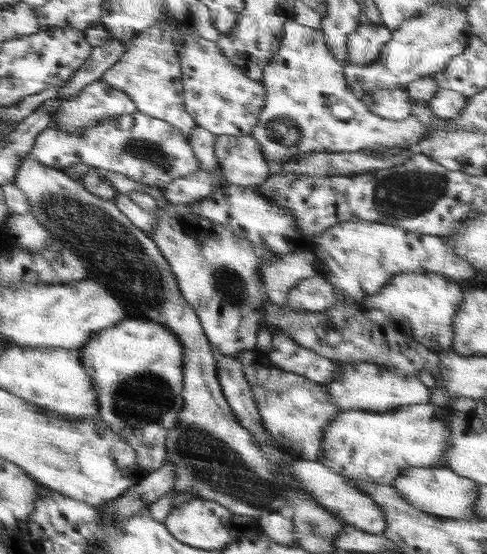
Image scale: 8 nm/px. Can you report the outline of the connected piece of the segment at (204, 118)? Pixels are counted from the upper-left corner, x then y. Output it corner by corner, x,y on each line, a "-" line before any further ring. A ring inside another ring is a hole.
185,26
183,42
179,44
185,110
199,127
216,136
251,135
259,114
265,106
265,85
243,74
218,47
216,42
201,38
193,28

